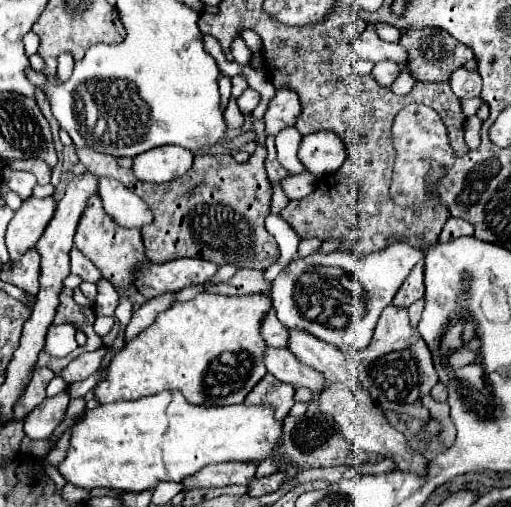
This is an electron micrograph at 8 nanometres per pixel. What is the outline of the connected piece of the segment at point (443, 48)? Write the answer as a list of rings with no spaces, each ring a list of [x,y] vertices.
[[[439,28],[403,32],[399,44],[409,50],[409,72],[415,80],[421,80],[421,82],[445,82],[449,80],[453,70],[461,68],[467,60],[473,58],[473,52],[465,44],[453,40],[453,36],[449,36]]]

